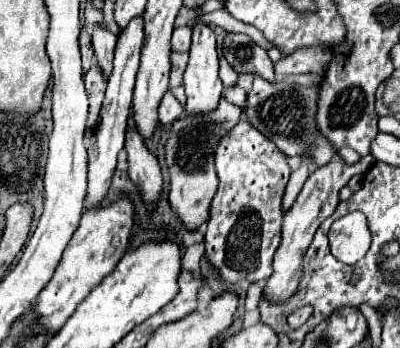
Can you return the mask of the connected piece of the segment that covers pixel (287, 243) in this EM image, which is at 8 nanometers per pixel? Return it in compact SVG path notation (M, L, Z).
M363 156L359 162L347 166L343 164L339 158L331 160L329 164L317 168L303 184L301 194L297 196L297 202L291 206L291 210L285 214L283 220L283 232L281 232L281 244L273 256L273 274L267 278L265 288L263 288L263 300L271 300L271 302L283 302L287 298L291 298L297 292L299 280L303 276L301 266L303 266L303 256L313 240L315 230L319 228L319 224L329 218L335 212L335 206L339 204L339 190L343 186L347 186L347 182L351 180L351 176L355 174L363 174L369 170L369 166L375 162L375 158Z

